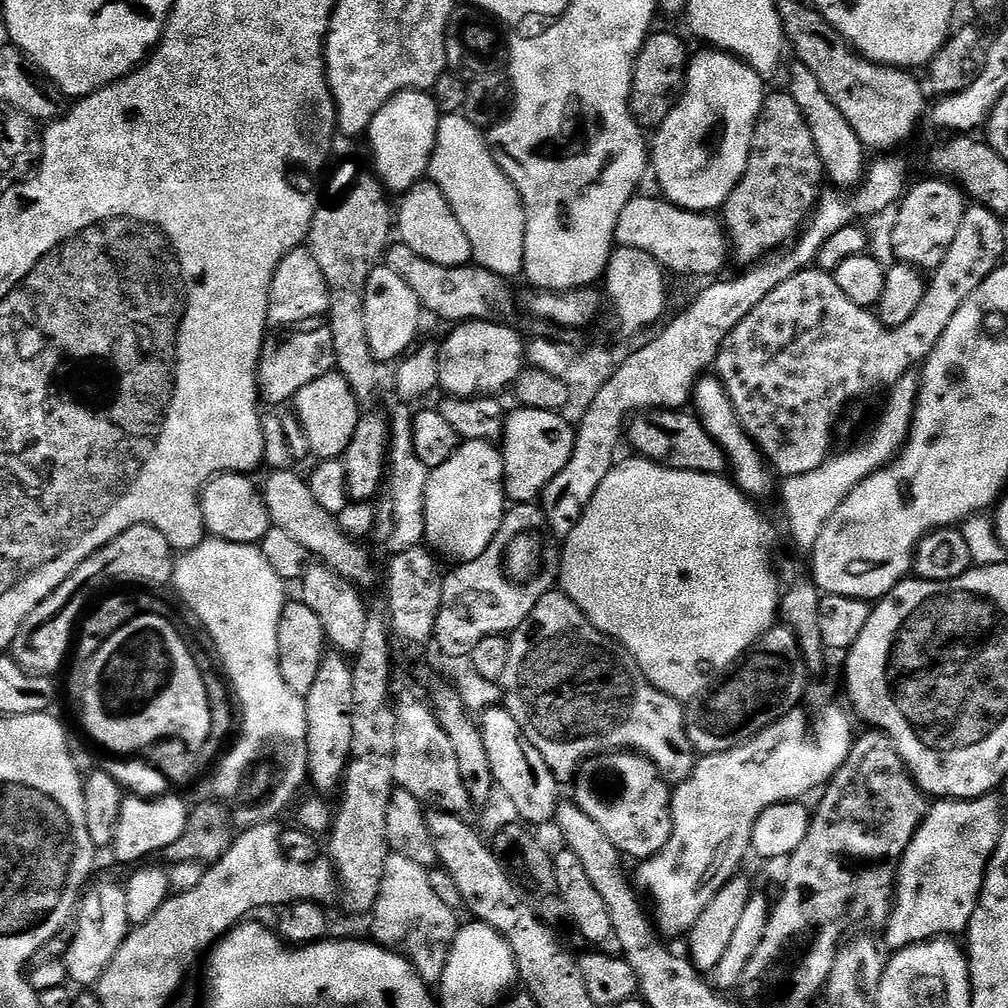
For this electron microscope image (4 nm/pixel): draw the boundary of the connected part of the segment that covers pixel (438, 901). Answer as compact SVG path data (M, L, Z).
M393 852L389 853L383 874L382 889L379 890L379 896L370 918L372 919L371 939L375 943L407 957L415 965L424 982L430 986L436 986L439 985L444 973L447 955L442 952L438 954L434 948L449 945L456 933L459 932L460 921L458 922L456 916L455 909L446 906L446 902L443 902L442 898L439 898L438 894L435 893L430 882L429 869L419 866L418 862L413 862L410 858Z

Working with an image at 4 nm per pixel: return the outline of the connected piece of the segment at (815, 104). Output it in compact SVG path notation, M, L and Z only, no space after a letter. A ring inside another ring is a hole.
M799 62L793 63L792 81L786 84L787 91L792 93L794 102L802 110L802 118L806 118L806 126L810 126L810 134L814 134L814 146L822 158L822 166L827 179L832 180L837 189L855 190L864 182L864 177L870 163L869 153L866 151L863 142L854 134L854 126L842 118L842 110L830 102L830 94L822 90L818 78L806 65Z

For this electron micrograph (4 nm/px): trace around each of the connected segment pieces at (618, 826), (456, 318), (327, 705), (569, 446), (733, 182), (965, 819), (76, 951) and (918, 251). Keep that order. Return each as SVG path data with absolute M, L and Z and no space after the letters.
M606 752L595 758L597 760L589 759L575 777L574 803L586 810L586 814L590 814L590 818L594 818L594 822L598 822L602 830L606 830L606 838L610 838L610 842L614 842L616 849L625 857L633 856L636 862L651 860L667 846L672 837L672 792L669 785L656 765L639 752Z
M392 242L385 252L383 263L394 274L405 279L410 290L418 294L421 309L440 320L451 322L467 322L469 320L492 320L492 308L496 312L504 312L512 304L512 296L508 293L505 277L495 276L490 270L479 266L463 264L457 268L438 266L438 262L426 262L422 254L414 254L410 246Z
M330 652L325 655L313 689L305 697L308 730L308 780L317 788L317 793L328 794L341 787L344 774L348 771L348 761L352 759L354 742L354 678L351 663L341 653Z
M517 407L504 421L502 451L504 456L504 492L509 501L527 504L543 493L547 484L562 470L574 454L576 428L568 425L558 412Z
M719 50L704 51L708 52L700 52L697 56L695 53L691 57L684 91L672 113L655 133L656 141L651 141L650 168L653 173L656 171L656 180L660 183L659 191L663 199L691 212L712 214L723 209L724 203L728 201L748 168L752 139L756 137L756 124L760 121L760 111L764 108L766 80L737 56Z
M989 794L978 800L940 798L931 805L928 817L900 857L896 868L892 917L886 925L888 944L892 950L925 944L928 940L952 938L957 935L955 932L967 933L970 918L974 918L974 910L980 901L988 864L1000 845L1000 836L1006 830L1004 808L998 797Z
M120 882L118 884L95 884L93 883L83 893L78 905L78 915L74 920L76 933L70 936L68 950L62 957L68 971L68 980L73 985L95 986L99 984L102 974L110 966L114 954L118 954L122 942L128 937L130 931L130 913L126 910L124 884Z
M927 178L908 190L898 205L896 221L892 224L892 244L896 247L895 259L902 264L912 264L921 270L935 270L946 262L954 238L962 227L962 218L970 207L959 184L943 178Z

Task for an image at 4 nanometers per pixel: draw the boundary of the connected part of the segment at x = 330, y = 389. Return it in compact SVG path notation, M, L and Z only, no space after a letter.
M335 370L327 372L322 378L310 382L310 386L298 390L294 407L300 418L301 431L309 438L311 455L317 461L343 457L362 415L362 405L350 390L346 378Z

